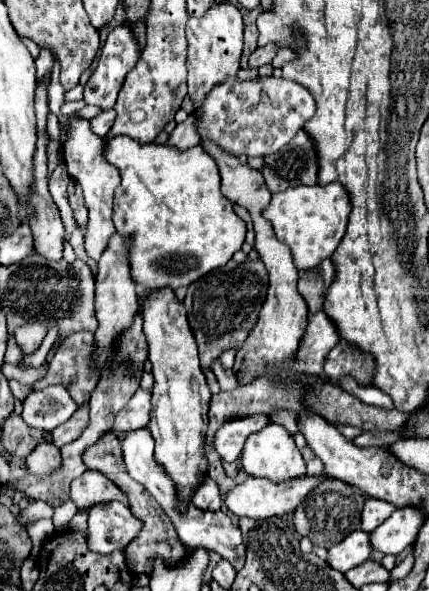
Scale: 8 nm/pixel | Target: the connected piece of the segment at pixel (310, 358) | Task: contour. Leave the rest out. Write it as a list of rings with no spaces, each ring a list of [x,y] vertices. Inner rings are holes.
[[[317,311],[315,315],[309,315],[309,325],[305,331],[305,339],[297,351],[297,361],[293,365],[299,373],[311,373],[319,375],[323,371],[323,363],[327,357],[327,351],[339,343],[337,327],[331,323],[327,313]]]

